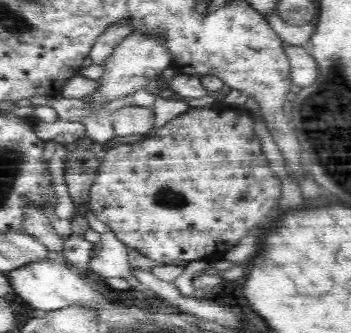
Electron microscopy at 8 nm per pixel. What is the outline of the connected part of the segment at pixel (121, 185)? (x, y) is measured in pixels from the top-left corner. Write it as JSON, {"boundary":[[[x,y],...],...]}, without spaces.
{"boundary":[[[195,105],[189,107],[185,112],[179,114],[177,118],[174,118],[165,126],[158,128],[152,136],[137,137],[134,139],[123,139],[116,140],[113,142],[112,148],[106,152],[102,152],[102,164],[96,182],[92,186],[91,200],[90,200],[90,211],[94,213],[94,217],[112,227],[112,230],[116,233],[118,240],[121,240],[128,247],[136,249],[146,258],[150,260],[165,263],[165,264],[188,264],[191,261],[220,259],[224,256],[230,246],[234,246],[238,242],[238,238],[242,238],[247,235],[252,228],[265,220],[266,217],[270,216],[269,212],[280,202],[282,197],[282,188],[284,188],[284,182],[274,174],[272,166],[238,166],[238,162],[246,160],[248,156],[252,154],[258,154],[262,148],[258,144],[258,140],[248,140],[246,136],[252,134],[256,136],[254,132],[254,122],[250,118],[248,120],[248,126],[238,126],[238,128],[228,128],[226,126],[226,132],[218,138],[218,148],[214,148],[216,152],[220,150],[226,150],[226,160],[230,166],[202,166],[202,156],[204,156],[204,120],[212,120],[212,114],[214,114],[216,106],[212,107],[195,107]]]}

